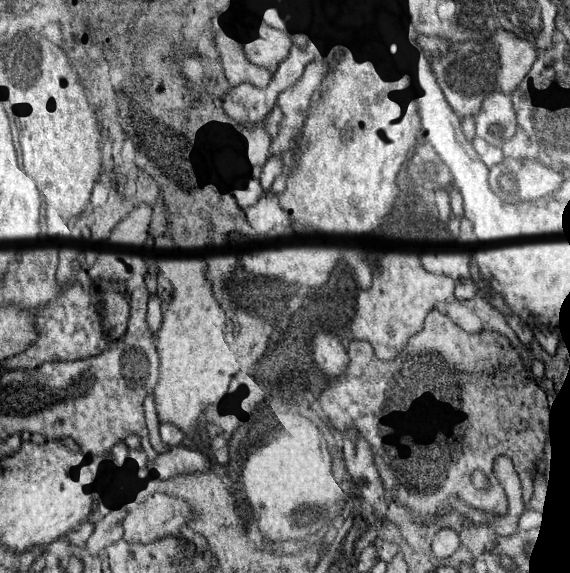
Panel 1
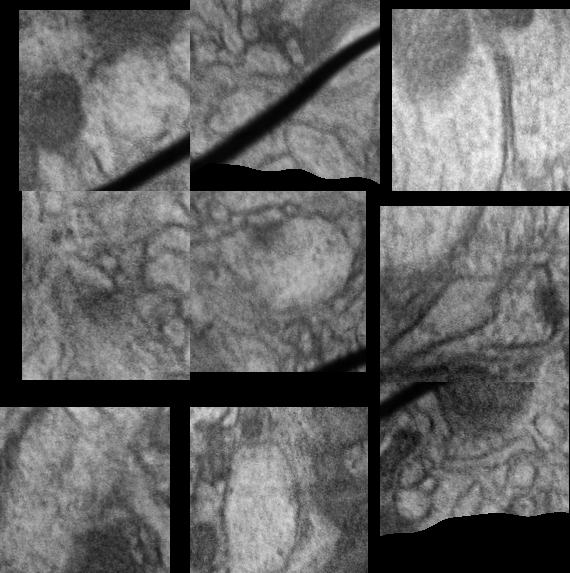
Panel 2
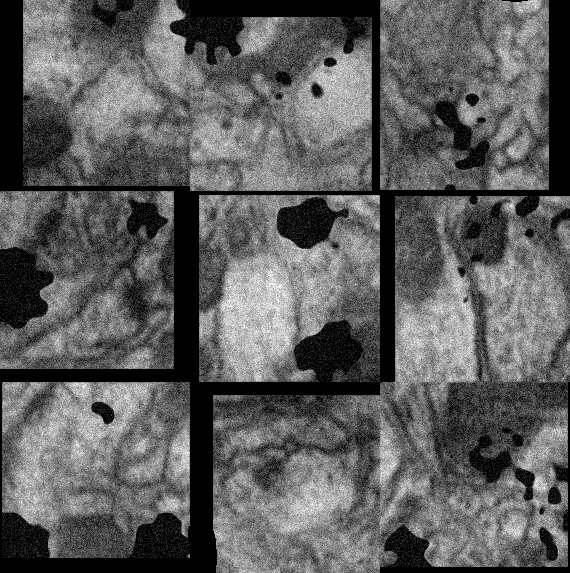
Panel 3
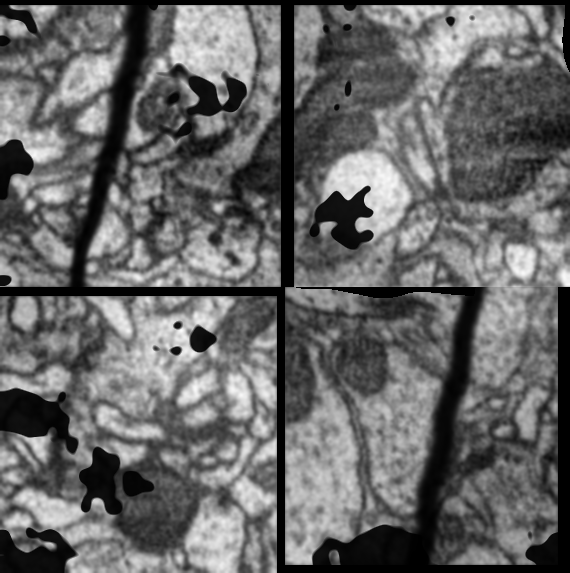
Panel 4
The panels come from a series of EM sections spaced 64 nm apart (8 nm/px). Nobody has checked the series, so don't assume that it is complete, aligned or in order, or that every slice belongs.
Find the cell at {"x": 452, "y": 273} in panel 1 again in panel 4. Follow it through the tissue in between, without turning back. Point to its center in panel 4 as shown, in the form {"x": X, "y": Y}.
{"x": 215, "y": 536}

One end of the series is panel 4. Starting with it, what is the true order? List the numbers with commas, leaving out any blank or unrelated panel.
4, 3, 2, 1

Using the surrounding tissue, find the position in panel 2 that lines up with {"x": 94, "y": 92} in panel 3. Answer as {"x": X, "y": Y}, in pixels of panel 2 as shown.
{"x": 111, "y": 71}

